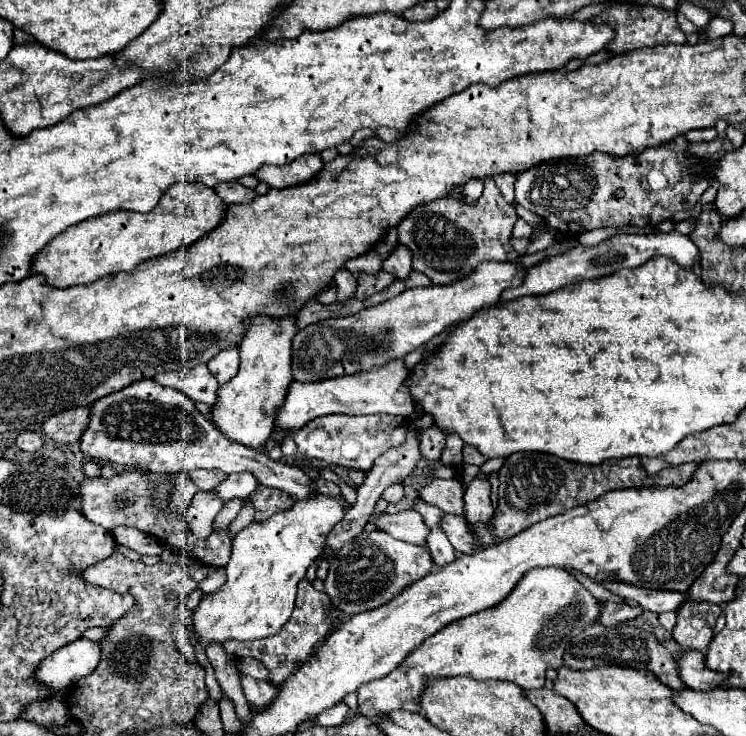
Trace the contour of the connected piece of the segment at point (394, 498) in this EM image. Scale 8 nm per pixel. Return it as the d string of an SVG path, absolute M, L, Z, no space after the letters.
M393 484L383 492L383 498L391 504L397 504L403 498L403 494L405 494L405 486L403 484Z

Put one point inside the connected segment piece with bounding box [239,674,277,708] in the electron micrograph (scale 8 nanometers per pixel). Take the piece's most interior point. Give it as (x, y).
(259, 693)

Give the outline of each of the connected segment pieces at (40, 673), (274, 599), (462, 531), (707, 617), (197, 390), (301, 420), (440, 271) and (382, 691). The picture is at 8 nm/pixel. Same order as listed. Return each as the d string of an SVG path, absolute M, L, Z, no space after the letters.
M79 638L77 642L71 642L61 650L55 650L37 668L37 678L39 682L49 684L51 690L55 692L73 686L79 678L91 674L99 664L99 658L101 658L99 642Z
M317 494L307 500L297 500L293 508L287 512L273 514L265 522L259 522L259 524L253 522L247 528L243 528L233 538L231 560L225 566L227 582L217 592L205 594L193 612L193 632L197 634L201 648L209 648L211 644L223 646L227 640L256 640L277 634L283 628L283 624L289 620L295 608L297 584L305 578L309 564L321 554L327 534L343 518L343 514L345 514L345 508L335 498Z
M445 516L441 522L441 528L449 536L449 542L459 554L471 554L479 550L481 546L475 544L475 532L471 530L471 524L465 522L463 516Z
M687 602L677 612L677 624L673 628L673 638L683 648L693 648L705 652L713 640L713 628L721 606L711 602Z
M199 364L199 366L195 366L195 368L187 370L187 372L159 374L153 380L157 380L163 386L181 390L193 402L205 402L209 406L215 406L215 402L217 402L219 382L215 382L215 376L211 374L211 370L205 364Z
M403 360L389 362L387 366L373 368L363 374L353 374L347 378L329 378L323 382L291 382L285 394L281 410L275 414L273 432L275 434L293 434L301 430L309 420L327 414L413 414L413 400L409 390L403 386L409 370L403 366Z
M491 178L485 180L485 192L475 204L455 202L455 198L437 198L427 206L417 206L397 226L399 242L413 252L413 270L427 274L435 284L451 284L465 278L479 262L505 262L519 254L511 246L511 230L517 222L513 204L505 202Z
M535 568L529 570L519 584L513 588L513 592L493 608L487 608L479 614L461 618L431 638L427 638L407 660L403 660L401 666L397 666L389 676L367 682L357 690L359 694L359 712L367 718L375 718L379 714L389 714L393 710L409 710L409 712L421 712L419 708L419 694L425 690L425 680L429 676L471 676L475 680L507 680L523 690L541 688L545 684L545 672L547 668L559 668L563 664L563 652L565 644L579 632L583 632L587 626L595 624L599 620L603 602L595 598L587 588L581 586L581 582L575 580L575 576L561 568Z

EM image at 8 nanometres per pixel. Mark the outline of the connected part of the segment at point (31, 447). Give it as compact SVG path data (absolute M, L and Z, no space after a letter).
M25 430L25 432L21 432L21 434L17 436L17 446L19 446L21 450L25 450L25 452L37 452L37 450L43 446L43 440L41 440L41 436L39 436L37 432Z

